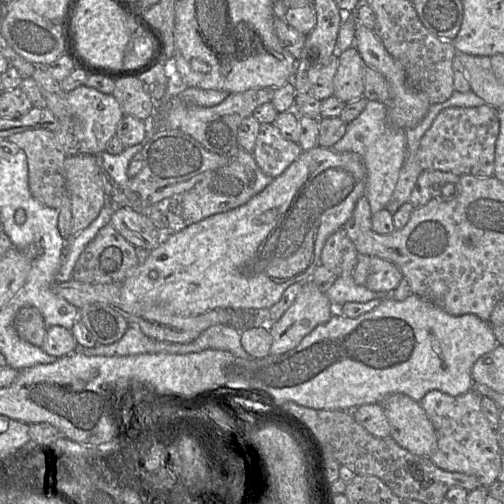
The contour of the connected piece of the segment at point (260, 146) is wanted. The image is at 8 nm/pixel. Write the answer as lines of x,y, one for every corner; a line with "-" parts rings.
273,123
260,124
252,155
266,175
276,178
301,154
299,144
283,138

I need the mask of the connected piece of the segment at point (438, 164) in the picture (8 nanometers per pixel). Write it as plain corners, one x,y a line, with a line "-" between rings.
484,104
441,111
420,141
417,154
422,170
439,170
480,178
494,176
495,148
500,130
498,110

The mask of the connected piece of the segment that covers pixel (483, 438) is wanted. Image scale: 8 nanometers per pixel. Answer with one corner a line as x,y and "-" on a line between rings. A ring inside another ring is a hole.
431,390
418,402
426,411
437,435
430,460
442,470
476,476
481,487
487,489
500,474
501,457
496,427
491,425
482,411
482,397
475,390
458,396

